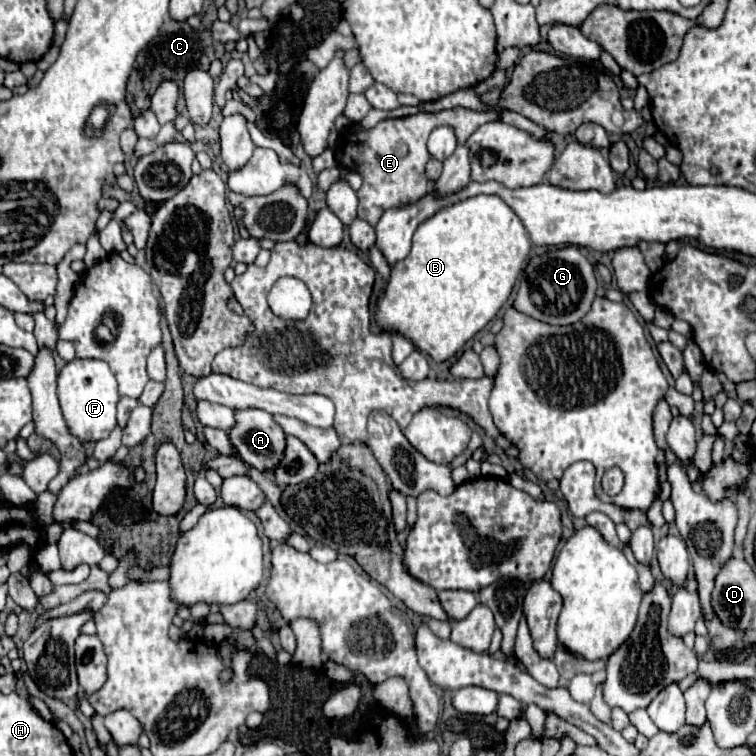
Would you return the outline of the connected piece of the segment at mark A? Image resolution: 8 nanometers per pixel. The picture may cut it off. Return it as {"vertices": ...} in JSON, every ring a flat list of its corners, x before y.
{"vertices":[[260,408,234,410,234,414,236,426,228,430,234,450,246,464,254,466,260,472,270,472,274,466,278,466,284,454,284,432,280,426,276,426,272,414]]}

